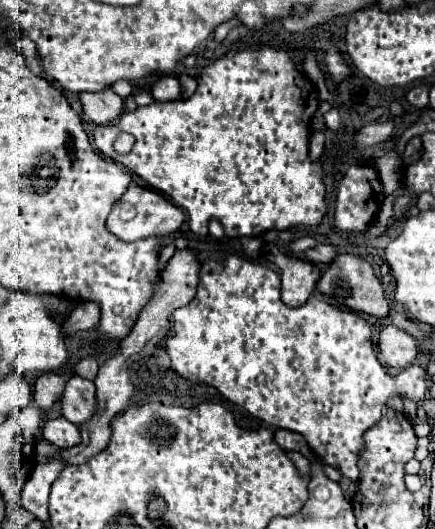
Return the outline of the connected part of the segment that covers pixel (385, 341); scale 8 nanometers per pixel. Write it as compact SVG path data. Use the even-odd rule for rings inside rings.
M387 325L379 335L379 351L383 367L403 369L411 365L417 357L417 345L411 335L397 329L395 325Z

